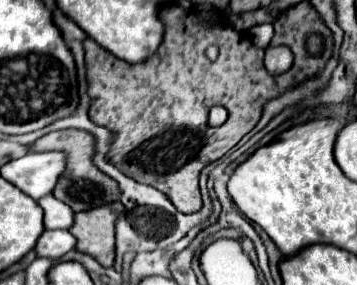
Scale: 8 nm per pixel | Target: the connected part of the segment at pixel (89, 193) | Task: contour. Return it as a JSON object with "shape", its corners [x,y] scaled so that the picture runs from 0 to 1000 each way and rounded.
{"shape":[[[168,456],[168,463],[140,463],[129,477],[118,477],[112,491],[101,491],[84,512],[95,533],[129,533],[129,526],[174,526],[185,533],[185,604],[168,618],[168,646],[151,660],[151,695],[174,702],[179,716],[190,716],[207,744],[235,744],[241,730],[275,730],[286,716],[308,716],[308,709],[331,709],[336,702],[336,660],[331,639],[314,632],[308,618],[297,618],[286,596],[275,596],[263,582],[263,477],[252,477],[252,463],[241,456]]]}

